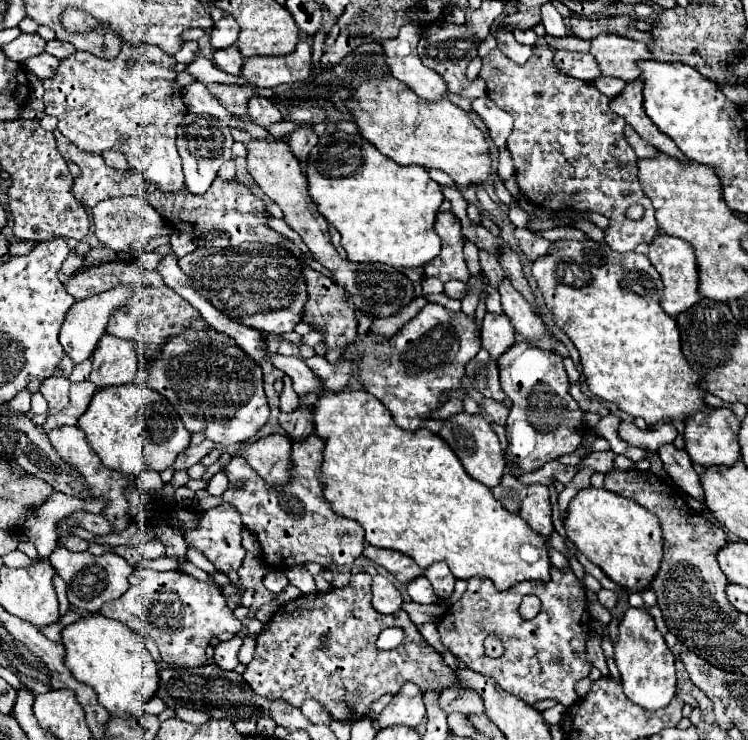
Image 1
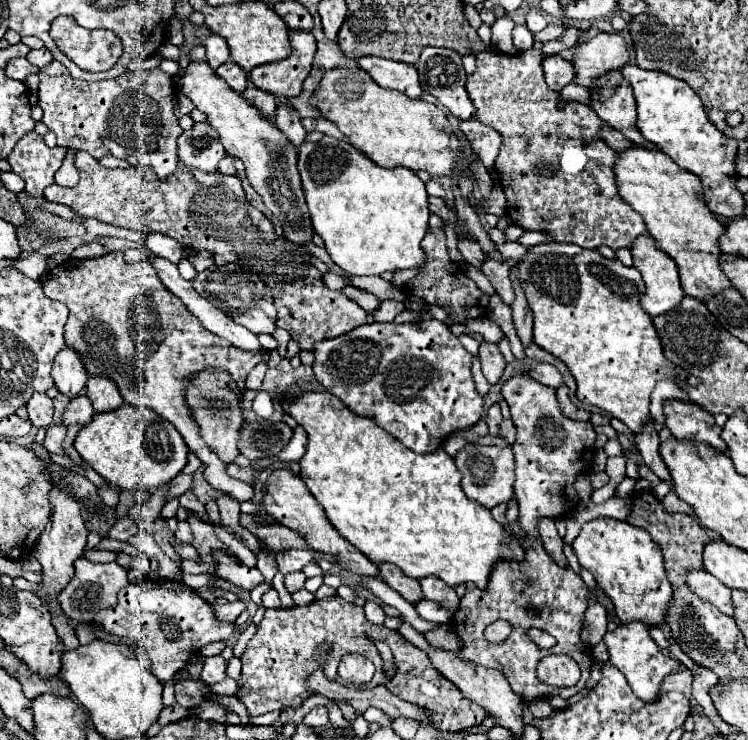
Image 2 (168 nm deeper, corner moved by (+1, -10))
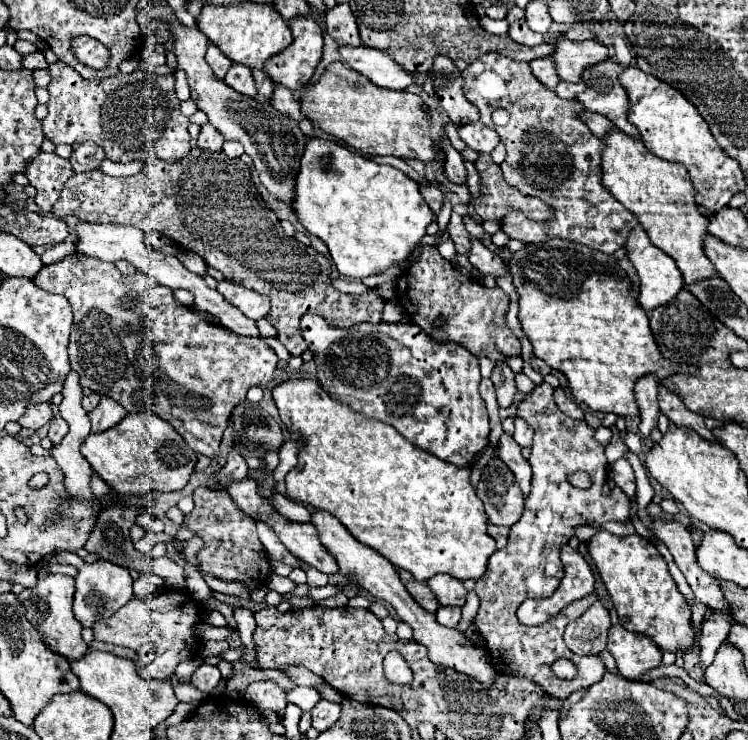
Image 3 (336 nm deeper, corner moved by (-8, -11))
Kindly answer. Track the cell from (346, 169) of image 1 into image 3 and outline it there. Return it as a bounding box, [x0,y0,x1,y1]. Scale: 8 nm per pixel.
[292,137,434,281]

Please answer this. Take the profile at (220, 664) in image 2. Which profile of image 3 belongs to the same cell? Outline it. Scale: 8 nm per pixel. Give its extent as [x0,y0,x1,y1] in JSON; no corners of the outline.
[190,663,222,695]

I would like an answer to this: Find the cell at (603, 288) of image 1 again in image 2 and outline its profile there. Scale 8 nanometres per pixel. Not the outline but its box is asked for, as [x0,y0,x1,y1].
[517,242,679,434]

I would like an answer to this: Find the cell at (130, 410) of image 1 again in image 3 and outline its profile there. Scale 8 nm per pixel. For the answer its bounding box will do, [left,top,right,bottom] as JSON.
[80,413,196,495]

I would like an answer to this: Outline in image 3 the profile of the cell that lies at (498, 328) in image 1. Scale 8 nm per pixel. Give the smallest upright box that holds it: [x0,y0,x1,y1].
[492,361,516,407]

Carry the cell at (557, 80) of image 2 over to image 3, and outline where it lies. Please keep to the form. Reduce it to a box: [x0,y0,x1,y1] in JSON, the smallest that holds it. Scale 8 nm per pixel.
[530,57,560,89]

